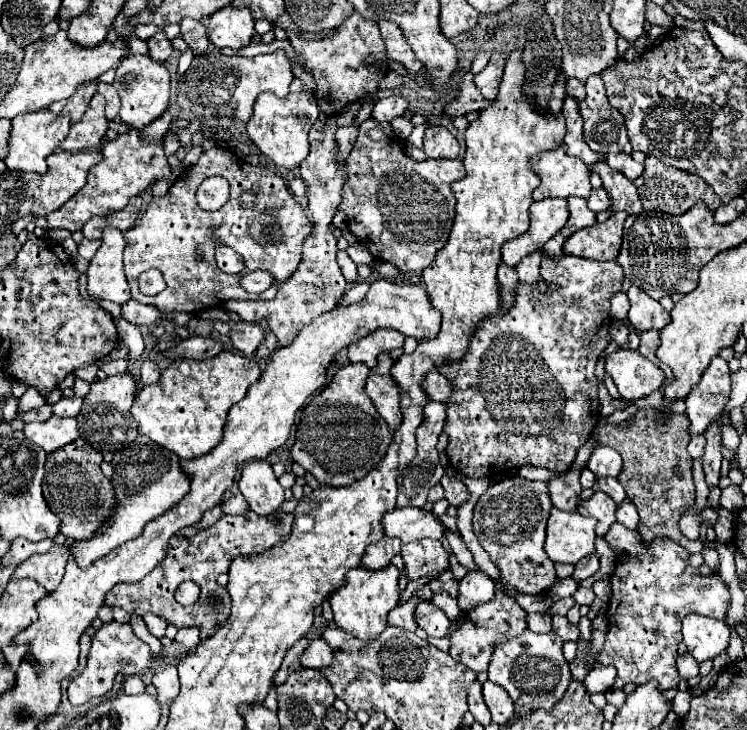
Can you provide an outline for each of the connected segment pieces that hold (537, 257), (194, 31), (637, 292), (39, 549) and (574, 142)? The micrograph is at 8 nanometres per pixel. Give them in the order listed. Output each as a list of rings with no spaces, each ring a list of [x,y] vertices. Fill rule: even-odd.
[[[540,248],[540,250],[536,250],[536,252],[534,252],[534,256],[530,254],[528,258],[524,258],[524,260],[522,260],[522,264],[518,264],[516,272],[518,272],[518,278],[520,278],[520,282],[524,282],[524,284],[528,284],[528,286],[536,286],[536,284],[544,282],[547,286],[557,288],[556,285],[545,282],[542,278],[540,278],[540,262],[542,262],[542,248]]]
[[[186,18],[180,22],[180,34],[184,36],[186,44],[196,52],[196,54],[204,54],[206,52],[206,46],[208,46],[208,34],[206,34],[206,28],[204,24],[192,20],[192,18]]]
[[[630,286],[626,292],[630,300],[630,312],[628,320],[638,328],[638,330],[662,330],[666,324],[670,324],[670,314],[662,308],[660,302],[650,298],[642,288]]]
[[[61,533],[56,538],[48,538],[48,540],[40,540],[40,542],[30,542],[26,538],[16,538],[8,550],[8,562],[14,562],[14,564],[20,564],[24,562],[26,558],[34,556],[34,554],[44,554],[48,552],[54,544],[66,544],[66,536],[62,536]]]
[[[566,96],[564,98],[564,120],[566,123],[566,134],[563,142],[568,146],[566,152],[570,156],[578,156],[580,160],[584,160],[584,164],[594,164],[598,160],[602,160],[600,154],[592,152],[590,146],[584,142],[584,136],[582,136],[582,116],[578,116],[578,100],[572,98],[572,96]]]

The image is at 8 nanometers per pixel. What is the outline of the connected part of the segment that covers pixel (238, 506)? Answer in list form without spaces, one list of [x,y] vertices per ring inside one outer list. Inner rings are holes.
[[[238,493],[228,500],[223,500],[222,502],[224,514],[237,515],[249,509],[249,505],[245,501],[241,493]]]

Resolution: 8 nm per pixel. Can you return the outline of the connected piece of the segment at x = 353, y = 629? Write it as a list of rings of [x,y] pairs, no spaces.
[[[388,564],[382,570],[368,570],[364,566],[352,568],[346,574],[346,586],[342,586],[330,596],[330,606],[334,612],[336,626],[362,640],[376,638],[386,628],[388,612],[400,602],[398,576],[400,576],[400,570],[394,564]]]

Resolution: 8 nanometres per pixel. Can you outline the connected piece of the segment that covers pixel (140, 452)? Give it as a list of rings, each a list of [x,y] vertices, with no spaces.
[[[138,434],[138,438],[130,446],[114,454],[112,466],[114,466],[114,474],[110,480],[114,486],[116,502],[110,508],[110,516],[98,528],[100,532],[96,532],[92,538],[76,540],[68,544],[68,554],[78,560],[80,568],[90,566],[94,560],[106,556],[112,548],[140,536],[140,532],[150,520],[174,508],[190,490],[190,474],[182,470],[180,458],[174,452],[154,444],[150,438],[142,434]]]

